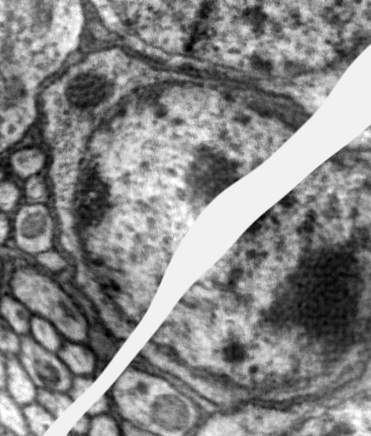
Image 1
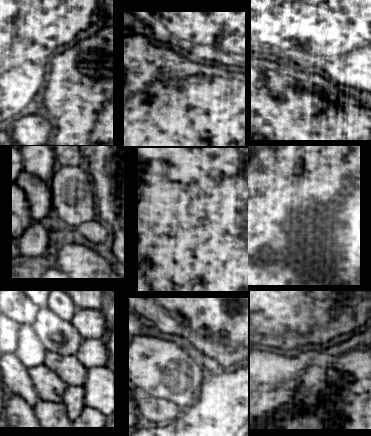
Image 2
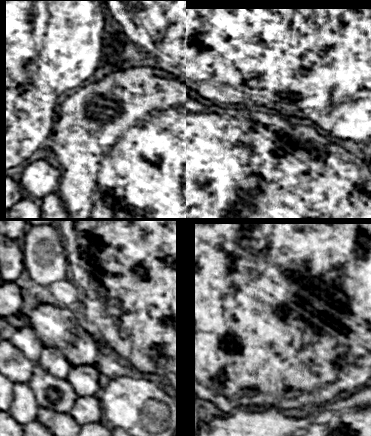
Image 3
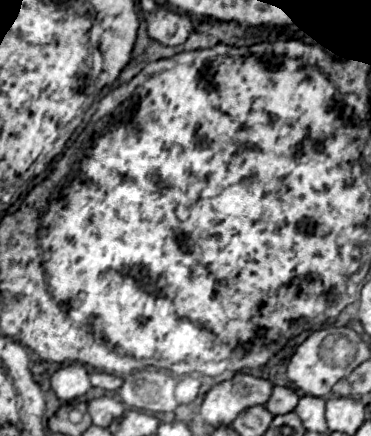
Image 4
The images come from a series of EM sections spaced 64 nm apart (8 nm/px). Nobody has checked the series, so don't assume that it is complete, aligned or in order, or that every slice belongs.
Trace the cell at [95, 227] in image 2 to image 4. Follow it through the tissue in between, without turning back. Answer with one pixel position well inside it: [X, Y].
[187, 391]

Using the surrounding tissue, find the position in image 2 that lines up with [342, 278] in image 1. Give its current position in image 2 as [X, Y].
[332, 226]

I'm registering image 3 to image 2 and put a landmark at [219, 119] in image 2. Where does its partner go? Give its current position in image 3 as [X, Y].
[215, 158]

